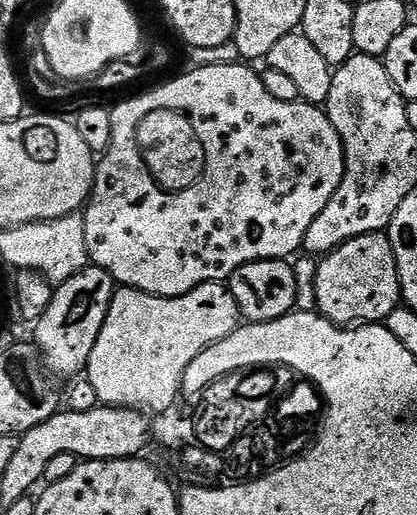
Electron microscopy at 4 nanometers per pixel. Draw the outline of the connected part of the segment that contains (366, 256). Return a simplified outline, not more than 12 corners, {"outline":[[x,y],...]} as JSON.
{"outline":[[387,232],[342,243],[316,267],[316,309],[341,327],[401,304]]}

